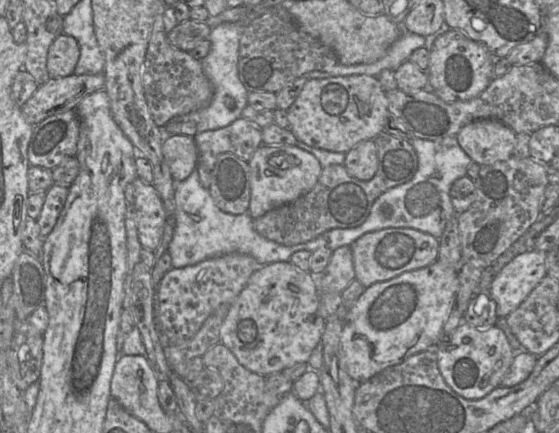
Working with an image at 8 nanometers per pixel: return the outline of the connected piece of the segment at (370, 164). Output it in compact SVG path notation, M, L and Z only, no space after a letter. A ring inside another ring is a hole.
M374 140L364 141L345 154L344 166L347 173L360 180L371 180L378 168L377 147Z

